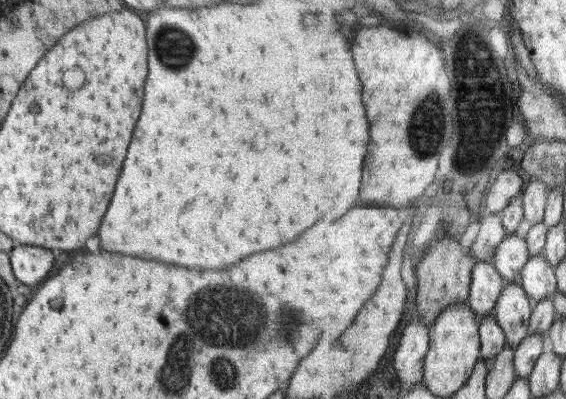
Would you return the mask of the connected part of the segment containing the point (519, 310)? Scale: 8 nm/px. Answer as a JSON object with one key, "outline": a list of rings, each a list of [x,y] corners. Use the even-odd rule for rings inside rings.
{"outline":[[[512,282],[500,298],[497,316],[506,328],[510,344],[516,349],[531,336],[531,323],[536,301],[522,283]]]}

